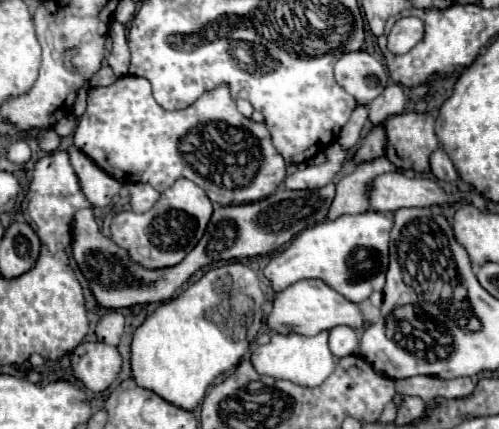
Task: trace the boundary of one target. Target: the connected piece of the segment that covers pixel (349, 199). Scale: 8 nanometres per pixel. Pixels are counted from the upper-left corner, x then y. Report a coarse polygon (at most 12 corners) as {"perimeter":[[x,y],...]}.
{"perimeter":[[390,160],[360,164],[336,184],[328,218],[364,214],[370,204],[364,186],[394,172]]}

